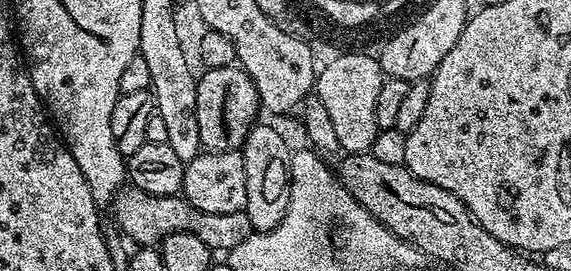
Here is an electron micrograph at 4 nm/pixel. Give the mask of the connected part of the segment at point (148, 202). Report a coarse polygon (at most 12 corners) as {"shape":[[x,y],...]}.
{"shape":[[126,186],[114,220],[138,246],[194,231],[228,254],[252,235],[246,211],[195,211],[181,195]]}

